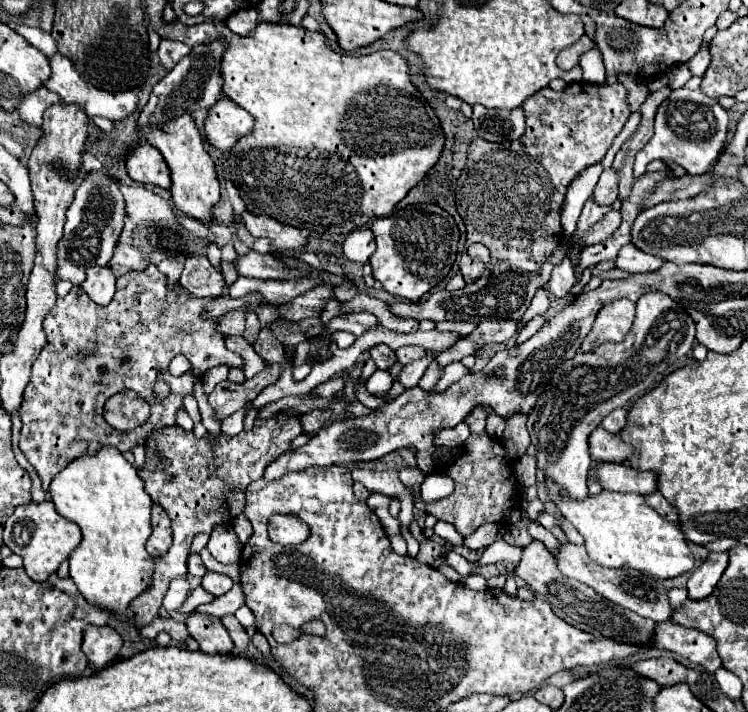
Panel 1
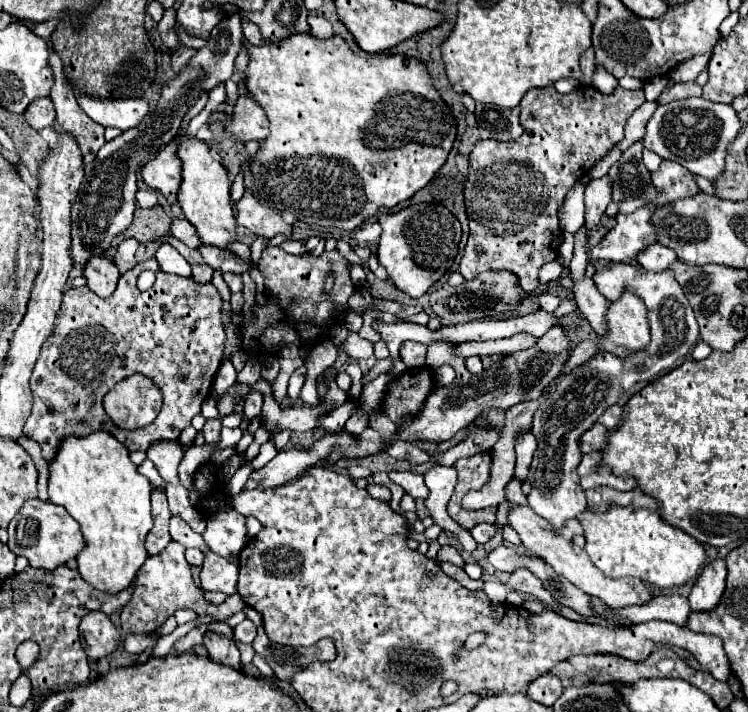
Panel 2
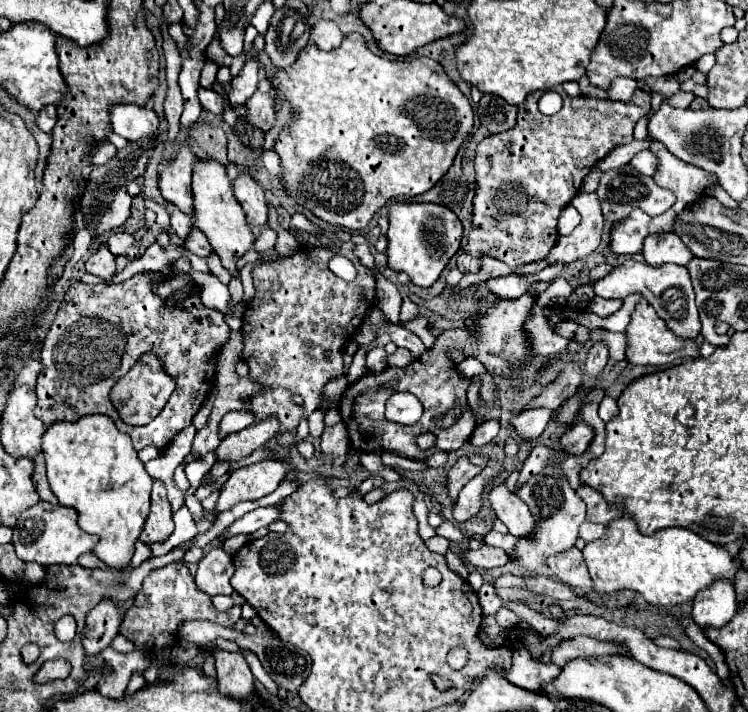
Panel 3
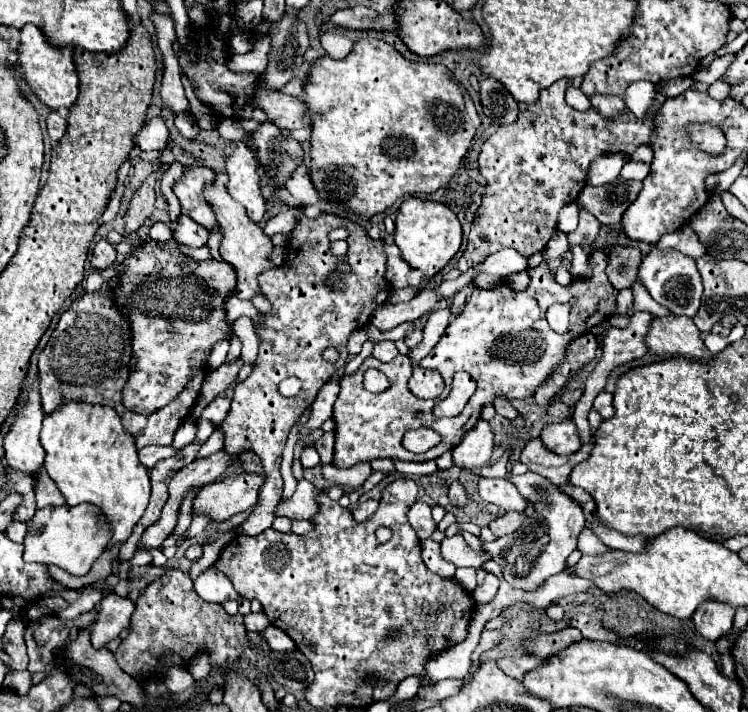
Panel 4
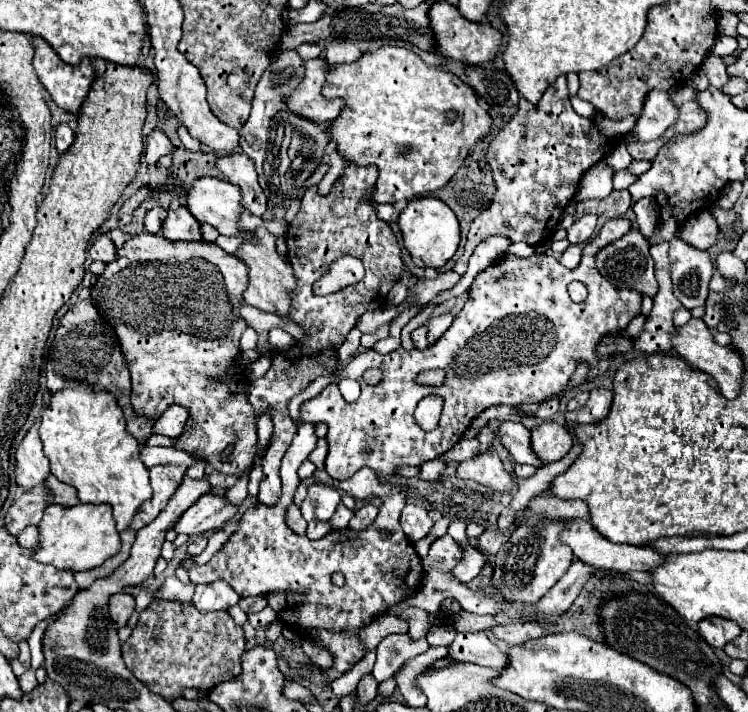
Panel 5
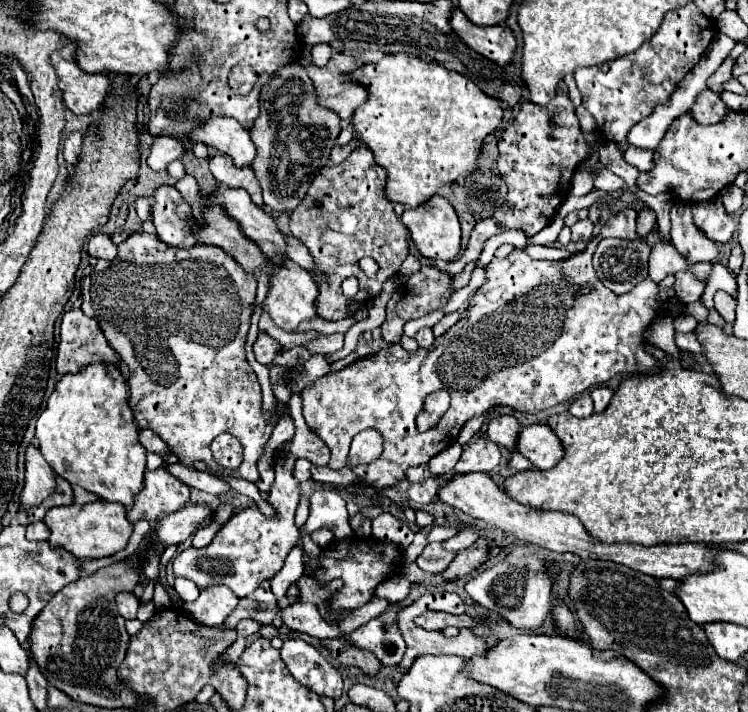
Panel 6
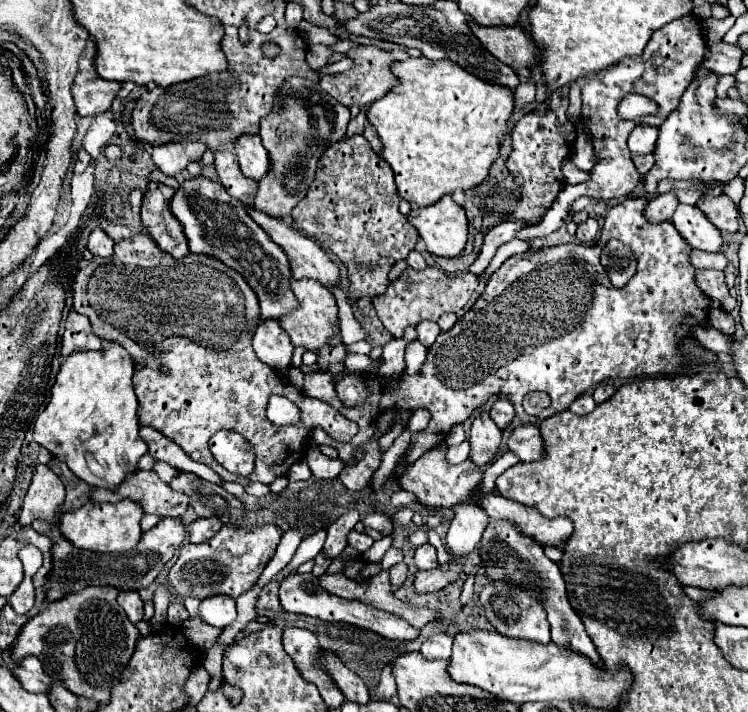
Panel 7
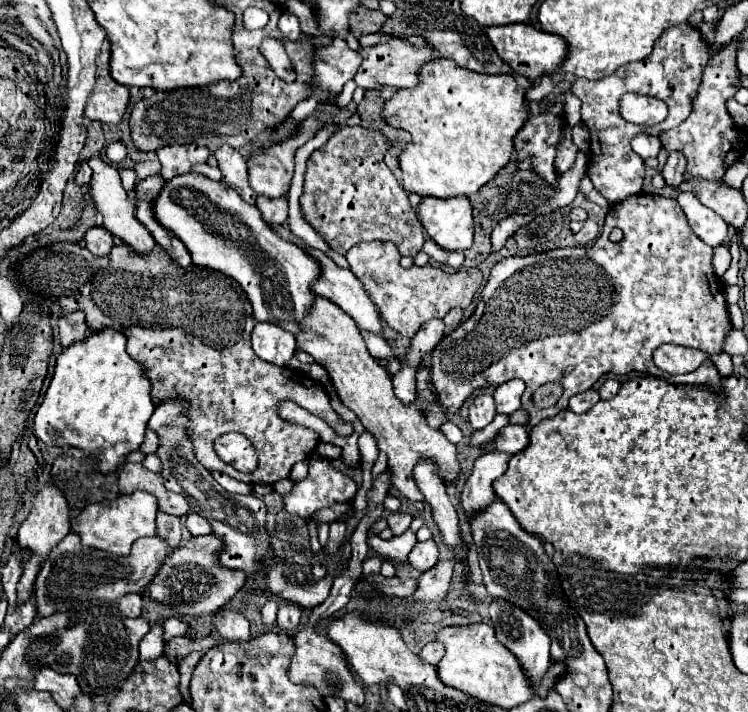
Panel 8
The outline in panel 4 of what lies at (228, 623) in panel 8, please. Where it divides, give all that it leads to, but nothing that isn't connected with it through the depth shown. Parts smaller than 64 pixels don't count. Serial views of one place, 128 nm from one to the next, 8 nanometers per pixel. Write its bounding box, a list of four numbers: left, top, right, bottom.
[194,568,238,604]

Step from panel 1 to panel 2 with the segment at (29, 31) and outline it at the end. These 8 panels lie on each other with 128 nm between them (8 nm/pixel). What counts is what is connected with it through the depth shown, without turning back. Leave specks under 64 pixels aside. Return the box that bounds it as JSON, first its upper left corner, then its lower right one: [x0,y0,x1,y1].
[50,52,104,164]

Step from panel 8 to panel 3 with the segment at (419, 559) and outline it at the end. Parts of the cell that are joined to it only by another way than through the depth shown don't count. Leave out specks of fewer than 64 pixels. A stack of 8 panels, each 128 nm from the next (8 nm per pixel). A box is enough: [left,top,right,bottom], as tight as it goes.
[450,542,508,570]

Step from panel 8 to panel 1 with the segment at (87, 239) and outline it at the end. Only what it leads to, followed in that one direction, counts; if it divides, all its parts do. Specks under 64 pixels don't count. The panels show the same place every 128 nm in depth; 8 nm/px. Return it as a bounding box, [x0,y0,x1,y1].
[80,266,116,304]

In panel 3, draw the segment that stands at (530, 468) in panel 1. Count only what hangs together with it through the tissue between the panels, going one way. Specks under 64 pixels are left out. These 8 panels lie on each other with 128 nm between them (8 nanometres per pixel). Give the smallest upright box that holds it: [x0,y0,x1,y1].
[510,408,554,440]

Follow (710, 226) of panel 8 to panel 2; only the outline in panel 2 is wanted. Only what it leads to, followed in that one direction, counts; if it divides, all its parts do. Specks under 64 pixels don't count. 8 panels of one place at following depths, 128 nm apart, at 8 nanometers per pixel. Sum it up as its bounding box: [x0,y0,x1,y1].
[528,264,698,534]

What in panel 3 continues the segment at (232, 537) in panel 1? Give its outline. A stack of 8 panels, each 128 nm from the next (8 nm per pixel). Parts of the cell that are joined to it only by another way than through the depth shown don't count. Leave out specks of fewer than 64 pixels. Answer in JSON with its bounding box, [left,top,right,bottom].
[149,506,282,556]

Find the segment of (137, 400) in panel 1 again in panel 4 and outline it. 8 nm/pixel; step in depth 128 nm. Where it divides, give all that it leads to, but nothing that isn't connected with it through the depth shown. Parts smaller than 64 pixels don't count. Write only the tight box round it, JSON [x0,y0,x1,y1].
[110,242,236,414]

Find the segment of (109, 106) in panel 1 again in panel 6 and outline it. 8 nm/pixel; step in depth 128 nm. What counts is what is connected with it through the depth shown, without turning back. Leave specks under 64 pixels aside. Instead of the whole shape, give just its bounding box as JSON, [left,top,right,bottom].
[148,136,186,172]

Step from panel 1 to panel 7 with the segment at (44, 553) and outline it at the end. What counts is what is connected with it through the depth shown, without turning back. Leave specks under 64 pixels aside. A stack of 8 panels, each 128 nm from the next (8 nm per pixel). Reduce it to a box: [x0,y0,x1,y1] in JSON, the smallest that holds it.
[60,500,142,552]

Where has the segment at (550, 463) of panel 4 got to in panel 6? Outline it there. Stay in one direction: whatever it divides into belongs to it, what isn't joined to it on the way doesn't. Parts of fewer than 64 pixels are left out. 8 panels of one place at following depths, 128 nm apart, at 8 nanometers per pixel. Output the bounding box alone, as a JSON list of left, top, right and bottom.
[488,414,520,450]

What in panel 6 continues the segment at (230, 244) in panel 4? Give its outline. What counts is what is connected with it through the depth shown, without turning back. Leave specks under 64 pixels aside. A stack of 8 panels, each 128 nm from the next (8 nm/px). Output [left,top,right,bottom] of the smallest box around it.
[262,262,318,332]

